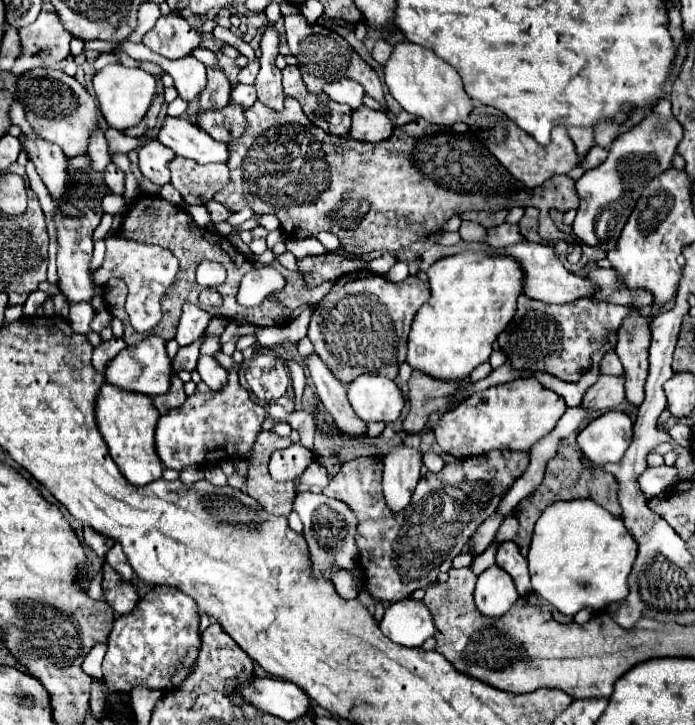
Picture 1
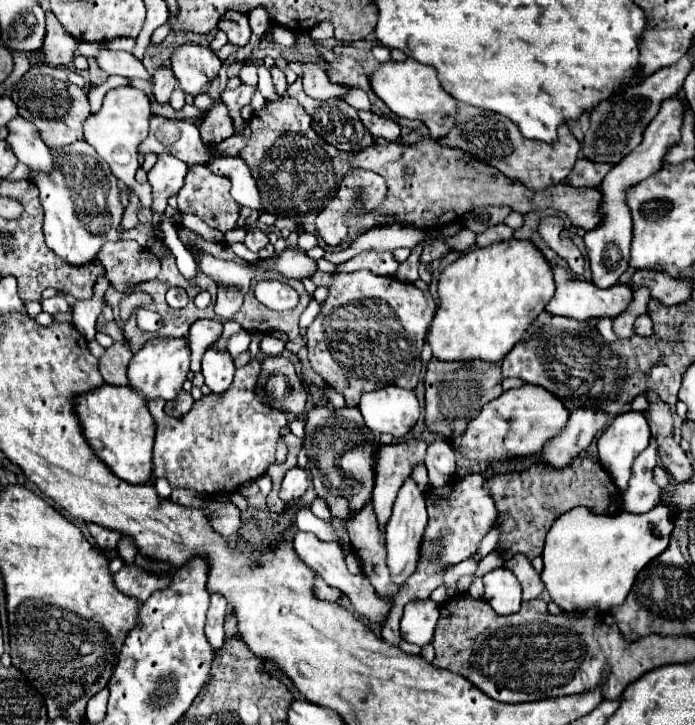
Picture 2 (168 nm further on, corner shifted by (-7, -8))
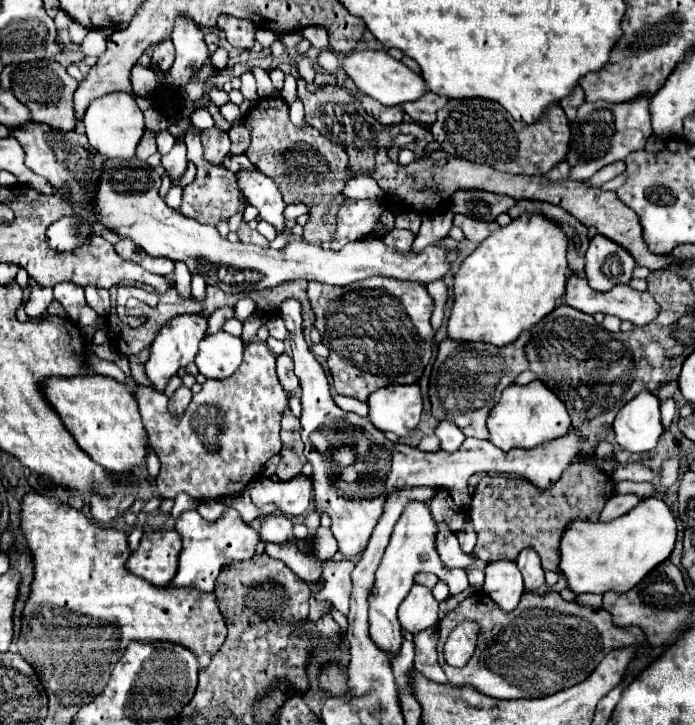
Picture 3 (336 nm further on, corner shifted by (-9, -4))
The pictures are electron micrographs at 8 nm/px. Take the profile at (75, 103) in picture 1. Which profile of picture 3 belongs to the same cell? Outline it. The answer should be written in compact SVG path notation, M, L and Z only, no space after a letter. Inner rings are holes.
M56 61L20 63L12 71L10 81L12 81L12 93L16 95L16 99L20 103L24 103L30 109L34 121L46 123L46 125L60 129L60 131L72 131L76 127L72 97L78 87L78 81L74 81L60 63L56 63Z

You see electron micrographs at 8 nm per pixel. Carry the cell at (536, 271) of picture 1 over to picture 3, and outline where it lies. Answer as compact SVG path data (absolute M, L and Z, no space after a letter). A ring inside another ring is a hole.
M572 275L568 277L568 285L566 285L566 303L582 313L588 313L588 315L594 315L594 313L608 313L608 315L616 315L620 317L622 321L630 321L632 325L636 327L644 327L648 325L650 321L654 321L660 313L660 307L658 303L654 301L654 297L644 291L644 293L638 293L634 289L630 289L628 285L616 285L612 291L606 291L606 293L598 293L594 289L590 289L590 285L586 285L586 279L578 277L578 275Z

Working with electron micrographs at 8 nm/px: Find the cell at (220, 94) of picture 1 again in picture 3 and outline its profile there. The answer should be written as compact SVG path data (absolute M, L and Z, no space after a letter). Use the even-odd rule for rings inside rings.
M216 127L202 131L202 145L204 145L204 159L212 165L222 165L224 157L230 151L230 139L228 133L218 131Z

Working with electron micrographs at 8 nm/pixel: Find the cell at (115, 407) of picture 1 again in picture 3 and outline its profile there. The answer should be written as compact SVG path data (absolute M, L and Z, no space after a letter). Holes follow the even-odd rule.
M86 375L86 377L70 377L70 379L52 377L50 381L46 379L40 387L42 387L44 399L58 413L58 417L62 419L68 433L76 439L78 447L88 457L92 457L92 461L96 461L110 473L132 473L136 467L146 463L146 453L148 453L146 429L142 429L142 417L138 411L138 403L126 391L124 383L118 383L118 381L114 381L110 377L102 377L102 375Z

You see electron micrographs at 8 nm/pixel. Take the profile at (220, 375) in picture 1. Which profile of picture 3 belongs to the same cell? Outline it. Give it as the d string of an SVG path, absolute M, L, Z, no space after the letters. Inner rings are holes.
M218 331L200 341L200 351L194 363L206 379L226 379L242 363L242 351L244 343L240 337Z

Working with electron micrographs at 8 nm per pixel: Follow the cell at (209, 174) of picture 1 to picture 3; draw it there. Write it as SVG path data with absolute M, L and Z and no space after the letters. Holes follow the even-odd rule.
M186 137L184 139L186 145L188 145L188 157L194 161L194 165L198 167L198 173L196 173L196 179L194 183L190 183L186 189L184 189L184 197L182 197L182 205L180 205L180 213L186 215L186 217L192 217L196 219L198 223L208 223L208 225L218 225L220 219L230 219L234 215L234 209L238 209L238 183L236 183L236 175L224 167L216 167L216 165L210 165L206 163L200 155L200 143L198 139L194 137Z

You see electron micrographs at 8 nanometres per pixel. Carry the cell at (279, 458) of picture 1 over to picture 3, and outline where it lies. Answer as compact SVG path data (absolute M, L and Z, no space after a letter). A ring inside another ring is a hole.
M259 475L248 483L248 495L258 507L274 503L286 517L296 517L304 515L310 509L312 481L304 475L298 475L286 483L274 483Z

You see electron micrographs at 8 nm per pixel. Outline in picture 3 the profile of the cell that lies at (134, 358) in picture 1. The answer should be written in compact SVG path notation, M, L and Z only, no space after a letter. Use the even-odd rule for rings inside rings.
M200 313L178 315L174 319L170 319L160 329L160 333L156 335L156 339L150 345L150 359L146 363L146 375L154 383L154 389L164 391L170 377L176 375L182 367L186 367L188 363L194 361L194 357L198 353L198 343L206 337L206 329L208 329L208 319L204 315L200 315Z

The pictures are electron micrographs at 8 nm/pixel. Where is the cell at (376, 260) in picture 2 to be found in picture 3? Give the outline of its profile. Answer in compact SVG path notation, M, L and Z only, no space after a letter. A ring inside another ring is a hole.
M392 229L388 235L382 236L382 241L386 241L386 245L396 247L400 251L408 251L412 245L412 235L406 229Z

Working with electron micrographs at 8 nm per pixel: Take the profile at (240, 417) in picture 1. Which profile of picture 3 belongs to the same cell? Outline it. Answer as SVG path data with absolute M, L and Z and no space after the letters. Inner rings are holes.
M252 341L246 345L244 361L234 375L226 379L206 379L202 391L192 397L188 409L178 417L170 415L169 399L163 392L154 391L150 387L138 387L136 397L144 429L148 431L150 447L156 451L162 463L160 475L156 479L156 487L162 497L174 499L178 493L184 491L192 497L200 497L198 501L204 501L242 493L246 485L262 473L264 463L270 457L278 455L282 449L280 417L288 407L288 395L276 377L276 355L264 341Z

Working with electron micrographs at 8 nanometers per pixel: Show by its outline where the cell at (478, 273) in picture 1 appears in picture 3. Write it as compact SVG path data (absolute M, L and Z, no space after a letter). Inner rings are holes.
M522 213L518 219L512 219L510 225L494 231L464 259L454 275L454 307L448 321L448 337L456 341L482 341L496 347L516 341L524 329L530 329L546 317L564 295L568 267L566 249L568 237L562 227L538 213Z

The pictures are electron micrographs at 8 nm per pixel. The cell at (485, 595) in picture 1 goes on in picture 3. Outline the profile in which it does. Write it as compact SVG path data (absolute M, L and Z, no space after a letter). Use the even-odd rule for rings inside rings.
M494 561L486 567L486 583L482 587L502 611L514 611L518 605L524 585L522 575L514 561Z

